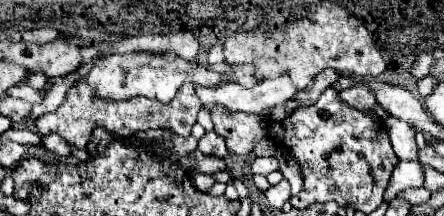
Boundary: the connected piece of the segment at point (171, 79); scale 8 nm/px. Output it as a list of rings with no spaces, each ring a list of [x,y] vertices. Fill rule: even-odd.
[[[124,54],[124,56],[108,56],[100,58],[94,68],[82,78],[84,84],[88,84],[94,90],[94,96],[100,100],[128,100],[136,96],[144,96],[162,104],[168,104],[176,90],[184,82],[200,84],[200,86],[216,86],[216,82],[224,82],[220,74],[216,74],[210,68],[204,68],[196,62],[182,60],[174,54]]]

